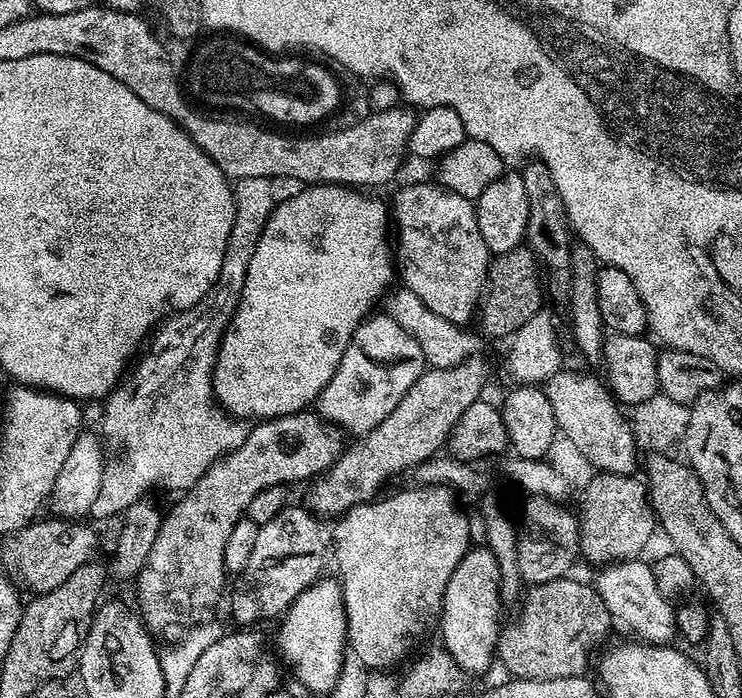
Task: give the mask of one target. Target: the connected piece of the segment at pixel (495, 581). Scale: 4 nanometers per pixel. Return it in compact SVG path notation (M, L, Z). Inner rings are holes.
M477 546L469 547L468 552L462 558L462 562L458 566L458 570L454 570L454 574L450 574L448 579L448 585L446 586L446 594L444 595L444 605L440 608L440 614L438 617L438 628L440 624L440 640L439 643L442 645L444 651L450 654L450 658L454 663L456 663L457 668L463 670L465 673L468 672L484 672L488 667L491 666L492 660L494 664L494 657L498 652L498 645L500 642L500 634L502 631L502 620L499 620L500 616L500 607L502 607L502 601L500 598L500 567L498 562L494 558L494 554L486 546Z

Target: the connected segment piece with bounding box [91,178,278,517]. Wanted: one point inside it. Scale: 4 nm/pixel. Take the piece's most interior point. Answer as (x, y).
(169, 429)

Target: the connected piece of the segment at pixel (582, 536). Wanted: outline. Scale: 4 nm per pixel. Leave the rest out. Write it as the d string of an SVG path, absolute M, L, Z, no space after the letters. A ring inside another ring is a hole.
M600 472L597 480L592 480L588 484L588 489L584 492L584 497L580 500L579 516L579 555L588 559L595 566L607 566L613 562L623 562L626 560L637 559L641 555L640 551L647 546L652 540L652 535L657 535L658 525L656 523L656 513L652 510L652 502L648 498L648 485L643 479L636 480L635 475L623 476L622 474L614 474L613 472Z

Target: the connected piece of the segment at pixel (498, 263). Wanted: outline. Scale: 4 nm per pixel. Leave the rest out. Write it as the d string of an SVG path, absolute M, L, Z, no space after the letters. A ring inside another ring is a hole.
M521 246L499 253L488 266L488 281L484 284L478 309L479 331L485 337L511 337L527 320L534 318L536 312L541 311L540 288L542 292L542 268L531 248Z

